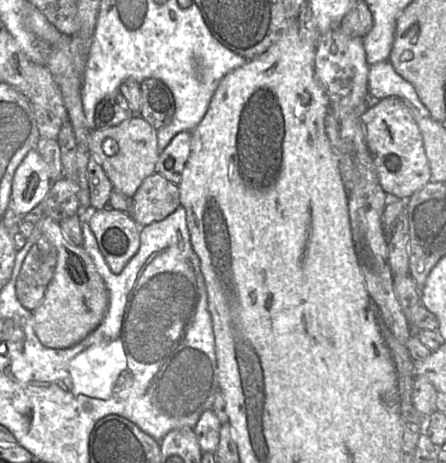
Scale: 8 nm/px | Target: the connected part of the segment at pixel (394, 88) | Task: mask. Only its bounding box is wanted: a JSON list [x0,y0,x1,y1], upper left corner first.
[368,60,430,116]

